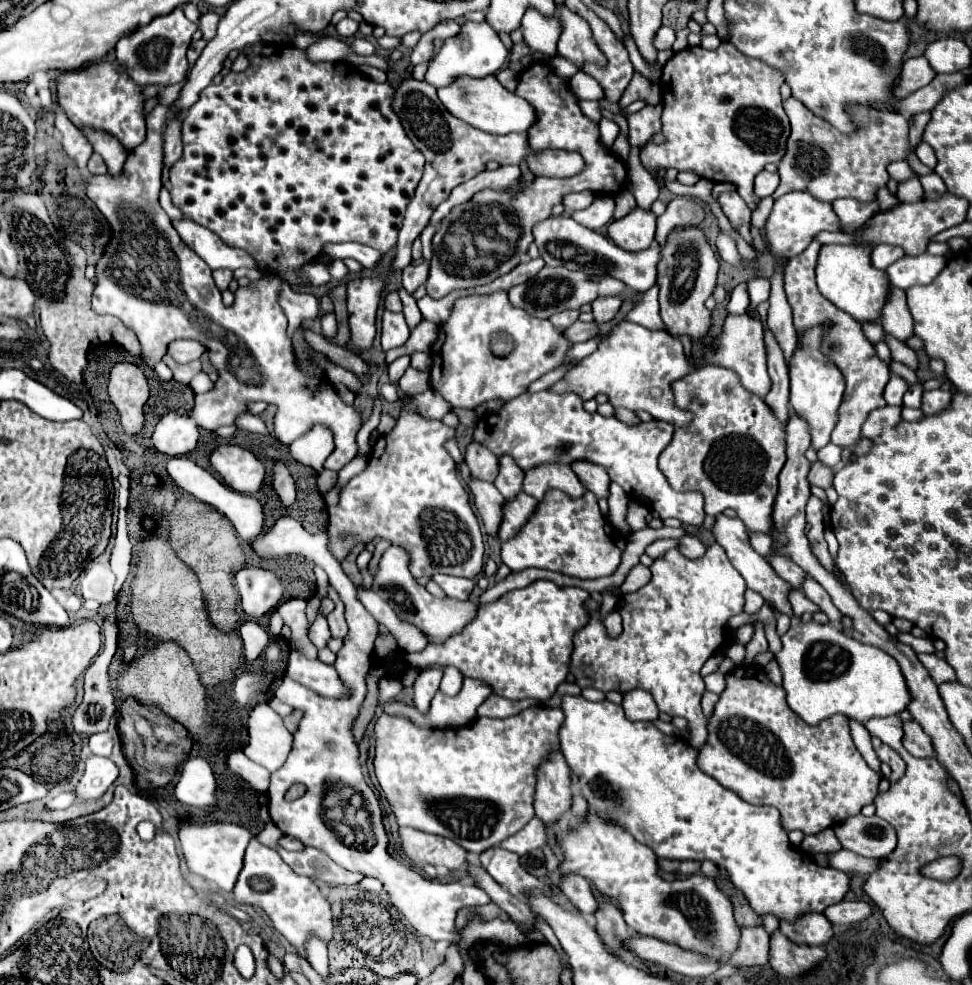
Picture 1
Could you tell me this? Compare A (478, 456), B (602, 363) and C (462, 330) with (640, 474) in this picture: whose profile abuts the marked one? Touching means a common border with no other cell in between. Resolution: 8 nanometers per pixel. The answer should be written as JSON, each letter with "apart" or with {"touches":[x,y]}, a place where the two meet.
{"A":{"touches":[486,447]},"B":{"touches":[566,392]},"C":{"touches":[516,397]}}

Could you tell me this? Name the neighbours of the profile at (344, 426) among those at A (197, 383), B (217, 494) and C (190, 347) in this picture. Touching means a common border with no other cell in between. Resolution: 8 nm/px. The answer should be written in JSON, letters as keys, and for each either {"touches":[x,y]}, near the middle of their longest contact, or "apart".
{"A":{"touches":[206,391]},"B":{"touches":[178,456]},"C":{"touches":[188,339]}}

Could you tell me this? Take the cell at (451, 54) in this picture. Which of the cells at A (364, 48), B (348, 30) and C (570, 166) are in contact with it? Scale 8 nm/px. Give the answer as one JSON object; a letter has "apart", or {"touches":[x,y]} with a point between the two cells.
{"A":"apart","B":"apart","C":{"touches":[430,83]}}

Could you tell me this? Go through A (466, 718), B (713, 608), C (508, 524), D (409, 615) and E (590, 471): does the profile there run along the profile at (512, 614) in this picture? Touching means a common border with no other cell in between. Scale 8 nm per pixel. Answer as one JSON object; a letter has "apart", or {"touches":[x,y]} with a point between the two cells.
{"A":{"touches":[481,680]},"B":{"touches":[573,641]},"C":"apart","D":{"touches":[457,633]},"E":"apart"}

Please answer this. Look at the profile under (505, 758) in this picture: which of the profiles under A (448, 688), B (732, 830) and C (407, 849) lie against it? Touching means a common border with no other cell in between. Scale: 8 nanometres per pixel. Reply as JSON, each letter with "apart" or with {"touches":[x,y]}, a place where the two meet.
{"A":"apart","B":{"touches":[560,726]},"C":{"touches":[438,835]}}

